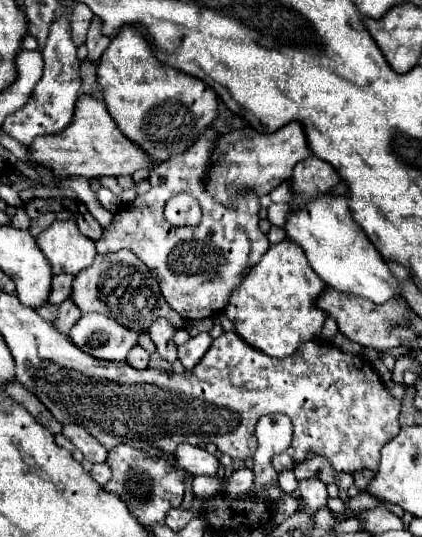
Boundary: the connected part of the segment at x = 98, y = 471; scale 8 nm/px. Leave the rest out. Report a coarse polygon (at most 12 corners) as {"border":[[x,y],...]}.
{"border":[[103,463],[93,465],[91,477],[105,485],[111,479],[111,469]]}

